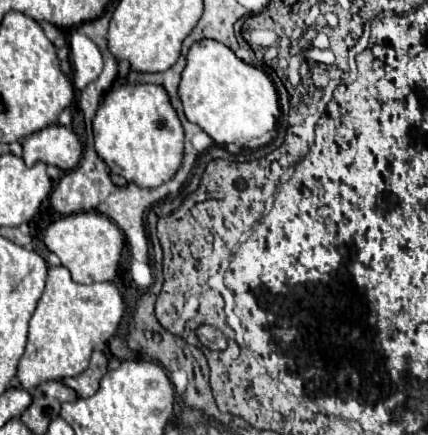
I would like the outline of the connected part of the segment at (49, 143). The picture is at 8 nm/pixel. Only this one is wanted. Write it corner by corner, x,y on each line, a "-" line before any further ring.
60,124
46,126
40,132
30,134
22,140
24,146
24,162
26,166
34,166
36,162
52,164
64,172
74,170
82,156
82,144
70,128

